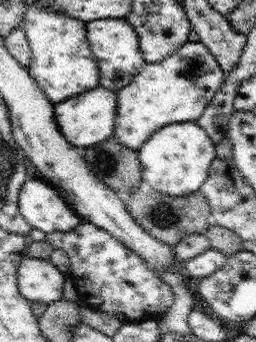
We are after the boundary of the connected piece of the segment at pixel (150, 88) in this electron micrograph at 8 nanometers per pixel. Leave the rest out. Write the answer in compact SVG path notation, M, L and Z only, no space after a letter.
M186 42L162 62L146 63L128 86L117 91L114 136L126 148L138 151L163 126L195 122L220 90L224 79L225 72L203 42Z

